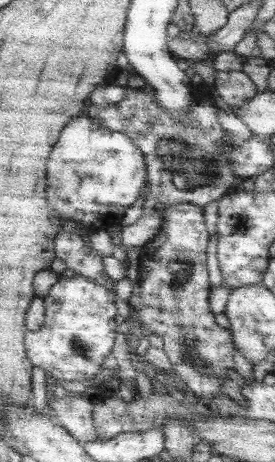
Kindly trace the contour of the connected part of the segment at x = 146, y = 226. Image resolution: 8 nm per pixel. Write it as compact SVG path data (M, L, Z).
M157 210L149 216L145 216L145 213L142 212L133 224L121 227L119 235L121 246L119 248L122 250L137 246L143 248L159 232L161 223L162 215Z

